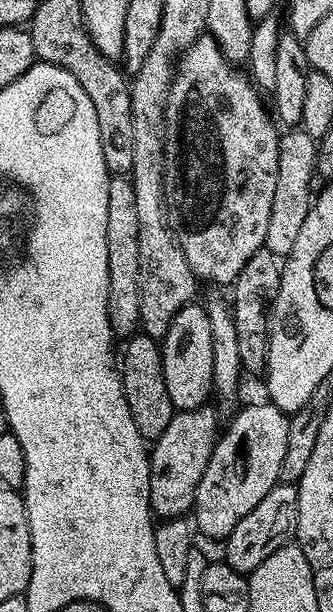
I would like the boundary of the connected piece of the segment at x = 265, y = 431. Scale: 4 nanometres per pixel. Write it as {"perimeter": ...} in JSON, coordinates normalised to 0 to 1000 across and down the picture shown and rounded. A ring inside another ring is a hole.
{"perimeter":[[[811,660],[793,663],[742,663],[682,696],[682,704],[655,711],[640,739],[628,745],[628,758],[610,765],[622,781],[646,775],[646,794],[658,794],[658,807],[610,807],[610,794],[586,792],[586,825],[580,853],[595,871],[622,879],[679,882],[712,856],[739,846],[763,830],[808,809],[814,799],[838,792],[856,758],[856,732],[880,712],[865,678],[835,672]]]}

